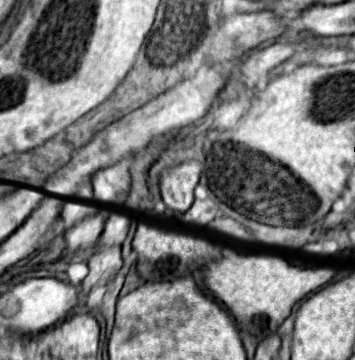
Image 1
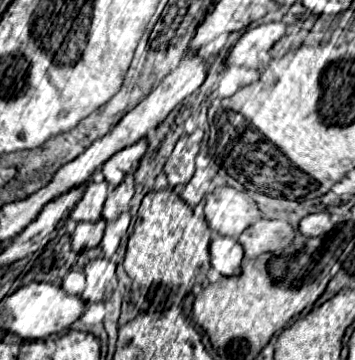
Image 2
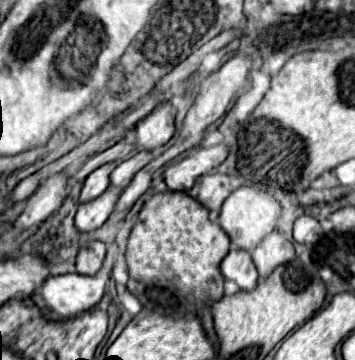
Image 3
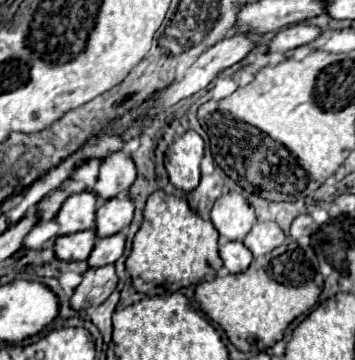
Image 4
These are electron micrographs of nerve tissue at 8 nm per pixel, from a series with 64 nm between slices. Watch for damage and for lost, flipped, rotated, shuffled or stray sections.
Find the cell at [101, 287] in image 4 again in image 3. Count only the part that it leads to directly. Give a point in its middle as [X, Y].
[89, 259]

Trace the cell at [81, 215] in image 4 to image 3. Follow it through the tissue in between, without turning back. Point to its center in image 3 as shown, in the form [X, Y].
[98, 181]

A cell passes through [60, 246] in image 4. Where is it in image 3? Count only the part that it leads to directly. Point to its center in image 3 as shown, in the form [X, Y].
[93, 215]

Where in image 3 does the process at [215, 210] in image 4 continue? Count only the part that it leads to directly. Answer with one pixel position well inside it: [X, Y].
[248, 216]

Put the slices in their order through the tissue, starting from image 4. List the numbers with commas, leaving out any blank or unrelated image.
4, 1, 2, 3

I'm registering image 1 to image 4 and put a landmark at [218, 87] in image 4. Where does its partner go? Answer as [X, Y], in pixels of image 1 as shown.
[217, 114]

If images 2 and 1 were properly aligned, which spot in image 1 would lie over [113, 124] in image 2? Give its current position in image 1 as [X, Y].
[97, 133]

